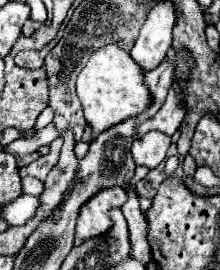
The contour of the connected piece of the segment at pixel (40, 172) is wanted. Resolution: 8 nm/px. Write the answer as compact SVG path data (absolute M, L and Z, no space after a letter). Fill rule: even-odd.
M56 138L56 140L50 144L50 152L48 152L46 156L42 156L42 158L34 160L32 164L24 166L24 168L20 170L20 176L22 176L22 178L24 178L24 176L34 176L34 178L38 178L40 182L44 182L44 178L48 176L52 164L56 164L58 154L60 154L60 138Z

